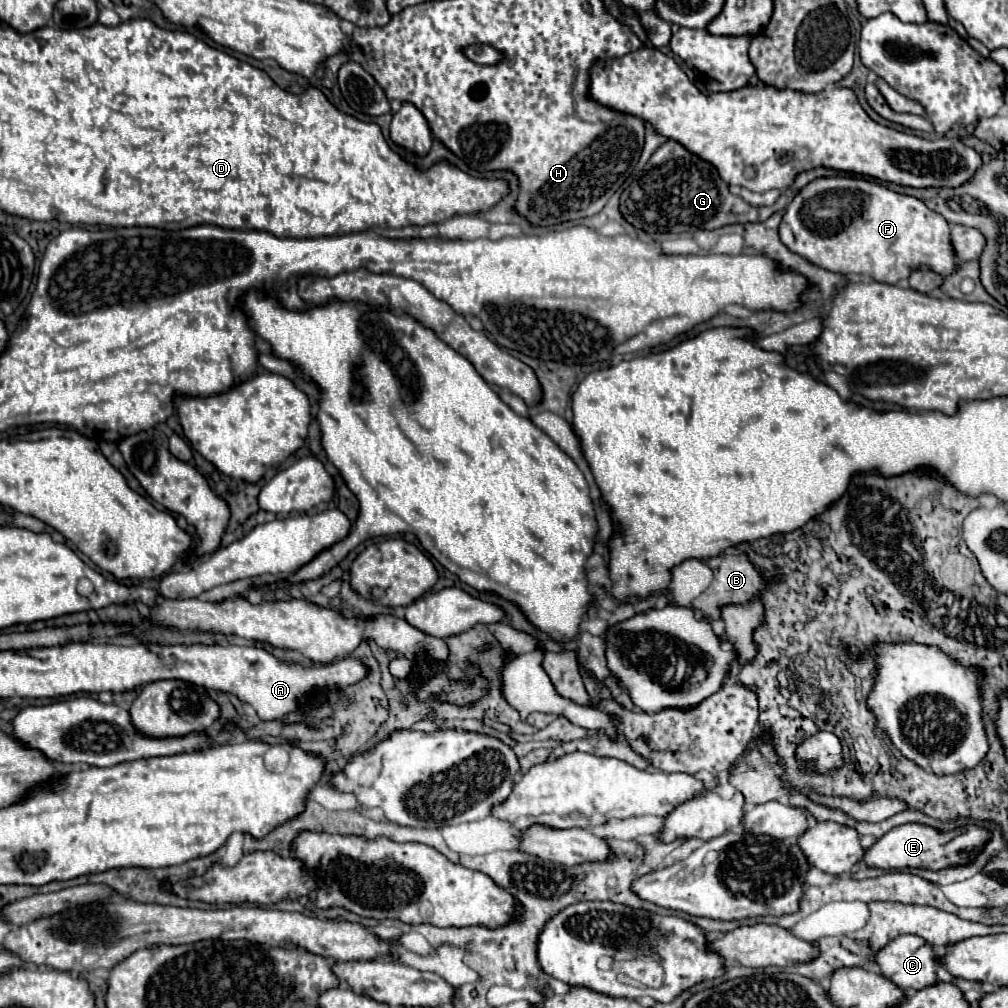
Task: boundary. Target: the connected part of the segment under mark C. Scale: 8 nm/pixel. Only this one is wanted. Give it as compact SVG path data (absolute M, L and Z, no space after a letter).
M906 934L892 940L878 950L876 964L882 974L902 990L922 990L938 982L936 968L940 966L940 960L932 944L920 936Z

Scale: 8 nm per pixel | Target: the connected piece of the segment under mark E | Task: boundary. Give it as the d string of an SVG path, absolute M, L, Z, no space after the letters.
M902 824L892 828L886 836L882 836L872 848L868 848L864 860L868 866L876 866L882 870L900 870L900 868L924 868L924 870L944 870L952 866L970 864L990 842L990 832L982 826L970 824L958 830L938 830L928 824Z

